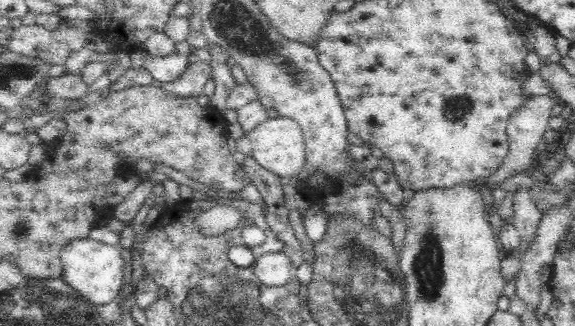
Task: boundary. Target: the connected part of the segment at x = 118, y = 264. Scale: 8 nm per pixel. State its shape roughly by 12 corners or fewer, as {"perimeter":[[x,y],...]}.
{"perimeter":[[89,237],[61,251],[61,279],[96,306],[119,300],[118,245]]}

